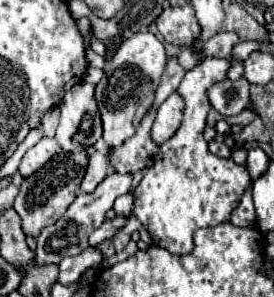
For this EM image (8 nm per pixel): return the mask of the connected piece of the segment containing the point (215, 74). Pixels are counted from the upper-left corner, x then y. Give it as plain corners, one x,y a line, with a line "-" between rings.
202,59
202,63
198,63
198,67
192,67
190,71
186,71
186,75
184,75
184,79
178,87
178,93
182,95
182,99
186,103
182,125
174,133
174,137
170,137
160,147
158,159
148,169
148,173
144,175
140,185
134,189
134,211
132,213
148,229
154,245
158,245
162,249
168,249
174,255
184,255
184,253
190,253
194,249
192,235
194,235
196,229
228,223
230,213
238,207
244,191
250,187
248,169
244,165
236,165
232,159
222,159
222,157
212,155
208,151
208,143
202,137
202,131
204,131
204,125
206,125
206,115
208,115
208,109
210,109
206,89
212,87
214,83
226,79
228,65
230,65
228,59

